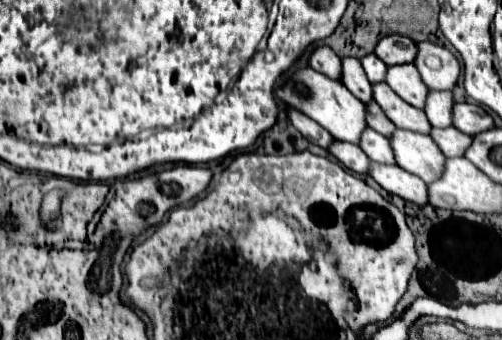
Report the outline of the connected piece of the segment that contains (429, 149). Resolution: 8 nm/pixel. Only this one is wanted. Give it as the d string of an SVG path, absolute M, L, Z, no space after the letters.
M397 129L391 137L391 147L399 167L421 177L425 183L437 181L445 171L445 155L429 135Z

